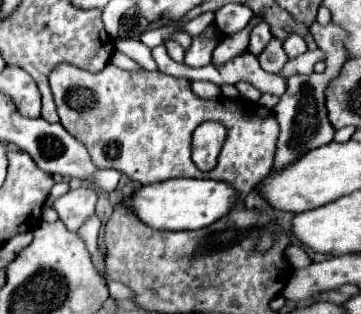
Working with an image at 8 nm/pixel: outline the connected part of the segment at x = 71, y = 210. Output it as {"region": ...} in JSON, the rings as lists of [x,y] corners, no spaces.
{"region":[[[80,187],[80,189],[70,189],[66,195],[58,197],[52,207],[64,221],[64,225],[70,231],[76,231],[82,227],[92,215],[94,215],[94,205],[96,205],[96,191],[92,187]]]}

